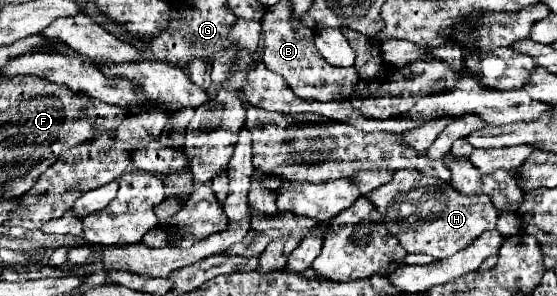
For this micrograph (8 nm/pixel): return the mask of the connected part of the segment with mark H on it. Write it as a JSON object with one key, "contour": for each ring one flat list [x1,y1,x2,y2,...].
{"contour":[[398,170,386,186,364,194,364,198,370,200,382,214,386,230,400,240,406,252,430,254,436,260,442,260,470,246,482,232,496,228,498,212,490,198,482,194,464,196,450,186,444,192,434,194,428,194,426,188,424,174,418,174,416,170]]}

